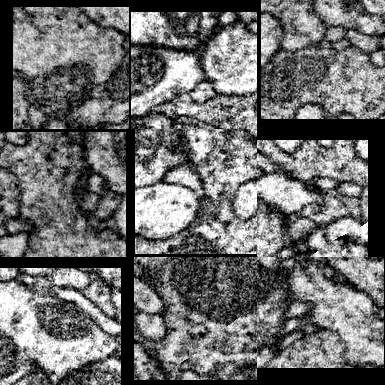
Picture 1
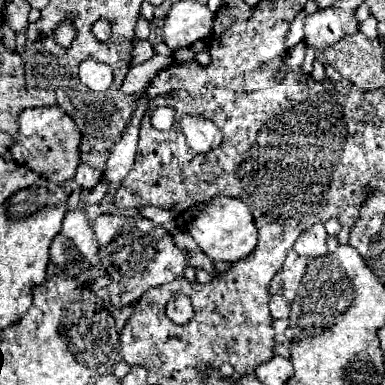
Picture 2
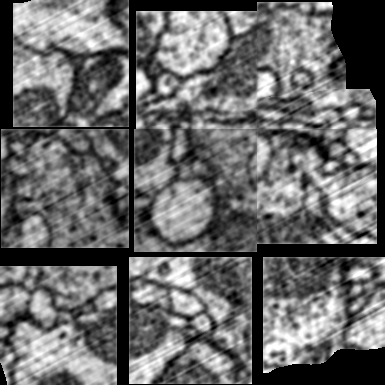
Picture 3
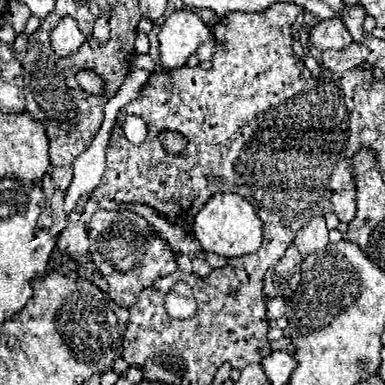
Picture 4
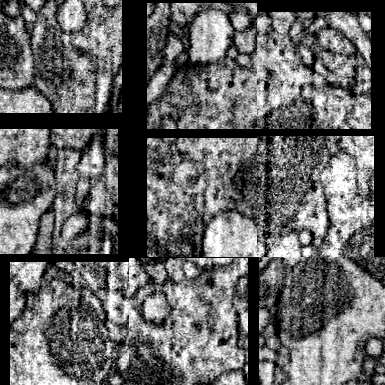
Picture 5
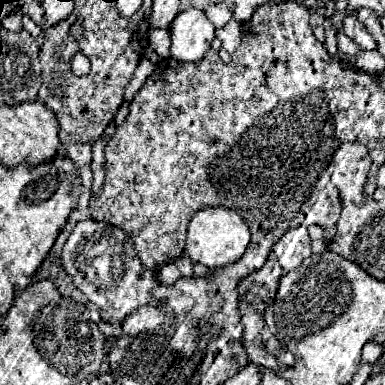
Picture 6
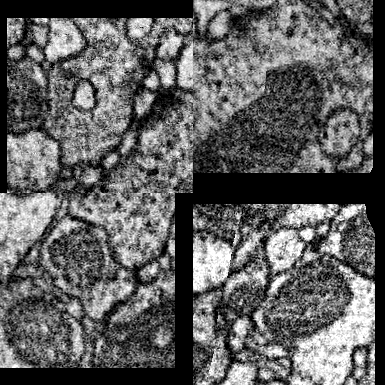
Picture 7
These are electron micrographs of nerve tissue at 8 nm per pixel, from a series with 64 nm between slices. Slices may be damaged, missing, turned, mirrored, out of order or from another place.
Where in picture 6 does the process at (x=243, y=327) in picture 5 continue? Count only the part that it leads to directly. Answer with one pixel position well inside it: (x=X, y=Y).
(x=253, y=324)

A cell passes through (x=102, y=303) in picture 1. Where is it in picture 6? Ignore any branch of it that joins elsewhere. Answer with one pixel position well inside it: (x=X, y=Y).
(x=257, y=292)

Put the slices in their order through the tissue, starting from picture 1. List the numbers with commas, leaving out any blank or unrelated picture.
1, 3, 2, 4, 5, 6, 7

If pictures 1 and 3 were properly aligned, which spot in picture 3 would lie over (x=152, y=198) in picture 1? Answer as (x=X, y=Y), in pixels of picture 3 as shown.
(x=175, y=200)

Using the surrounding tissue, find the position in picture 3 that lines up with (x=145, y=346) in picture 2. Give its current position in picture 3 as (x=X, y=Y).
(x=40, y=164)

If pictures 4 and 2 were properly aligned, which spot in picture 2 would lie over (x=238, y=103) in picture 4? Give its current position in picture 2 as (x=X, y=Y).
(x=267, y=96)

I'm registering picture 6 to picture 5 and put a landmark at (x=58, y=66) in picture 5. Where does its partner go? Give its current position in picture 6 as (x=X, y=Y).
(x=65, y=82)

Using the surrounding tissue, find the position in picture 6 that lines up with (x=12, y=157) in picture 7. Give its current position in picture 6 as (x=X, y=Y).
(x=7, y=127)

